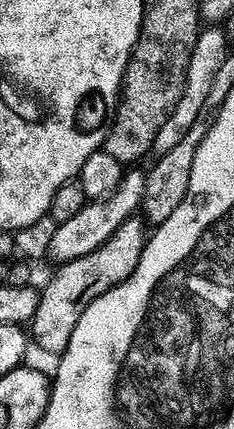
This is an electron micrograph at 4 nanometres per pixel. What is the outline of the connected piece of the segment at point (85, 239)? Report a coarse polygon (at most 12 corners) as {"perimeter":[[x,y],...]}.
{"perimeter":[[124,170],[103,199],[55,224],[50,258],[68,263],[140,210],[147,177]]}

